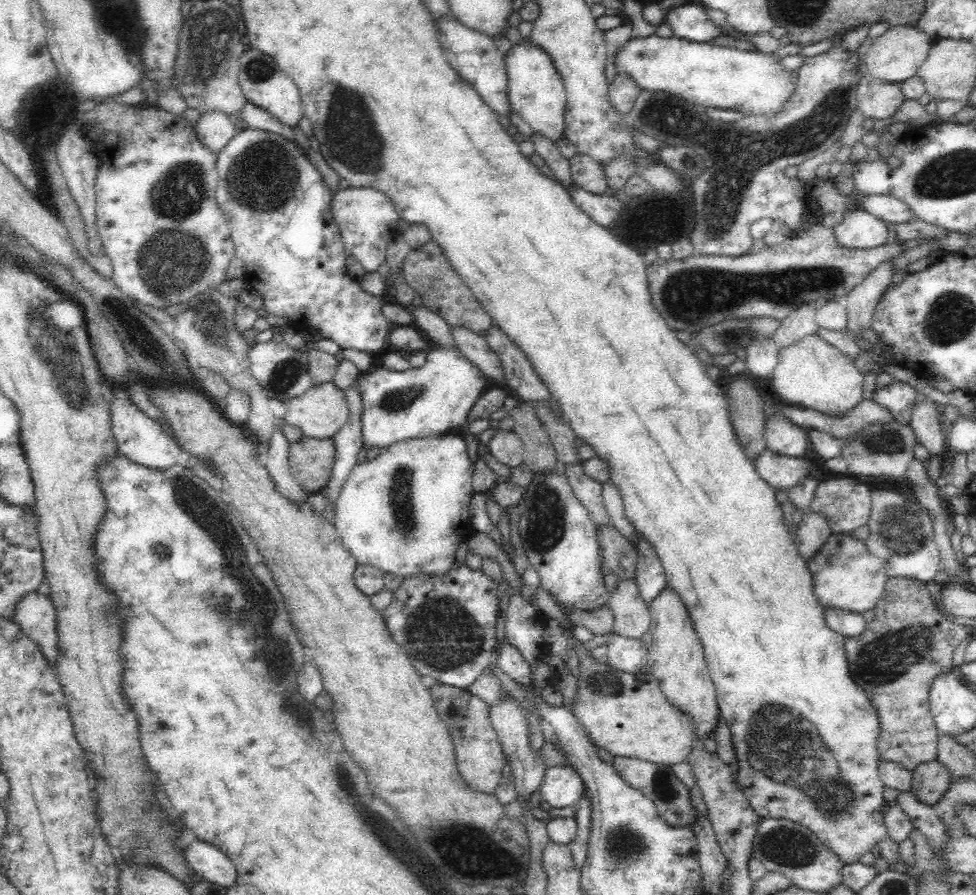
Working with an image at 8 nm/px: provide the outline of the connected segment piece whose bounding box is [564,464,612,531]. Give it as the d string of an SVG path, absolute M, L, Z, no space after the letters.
M570 465L564 469L574 495L580 499L580 503L586 508L597 531L612 525L610 515L608 515L603 504L602 483L586 476L583 465Z

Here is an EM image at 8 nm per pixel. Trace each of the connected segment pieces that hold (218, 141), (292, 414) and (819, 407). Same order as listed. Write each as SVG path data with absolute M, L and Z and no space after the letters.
M220 111L201 114L195 127L198 141L217 156L238 131L234 121L234 118Z
M332 381L320 385L315 384L301 396L296 396L283 403L286 412L280 421L284 421L286 425L296 426L302 432L303 437L312 439L333 439L340 428L346 425L350 416L350 408L345 395Z
M820 335L805 336L796 344L779 349L778 364L772 372L772 391L781 400L816 410L829 418L842 418L863 400L864 374L840 349L828 344Z

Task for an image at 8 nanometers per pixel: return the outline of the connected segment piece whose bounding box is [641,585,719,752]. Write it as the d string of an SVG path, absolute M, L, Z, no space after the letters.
M671 586L666 588L649 604L651 625L644 633L641 642L648 649L651 673L660 683L668 702L677 706L693 720L697 738L703 742L708 752L716 752L716 741L708 737L716 729L718 722L717 696L715 686L705 661L704 646L694 629L691 616L687 613L684 601Z

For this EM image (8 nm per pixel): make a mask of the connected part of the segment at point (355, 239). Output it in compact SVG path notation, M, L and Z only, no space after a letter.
M340 188L332 197L331 211L338 223L344 241L345 251L360 261L364 272L376 272L386 260L386 248L392 238L399 236L402 228L400 215L393 202L383 192L375 188Z

